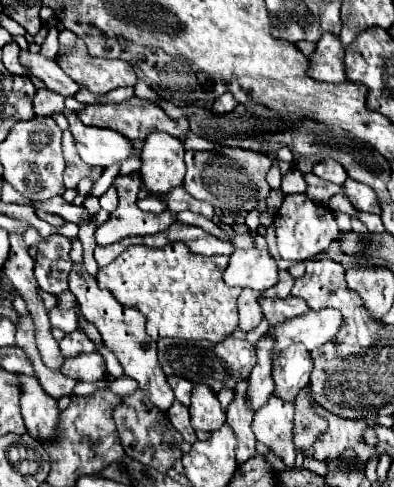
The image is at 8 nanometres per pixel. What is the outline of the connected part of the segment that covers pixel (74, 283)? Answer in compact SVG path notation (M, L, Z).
M73 266L69 276L69 290L77 296L79 310L83 312L85 320L95 324L99 328L103 344L117 356L119 364L123 366L125 376L139 382L139 388L145 392L145 396L163 412L167 414L169 406L175 402L173 390L161 370L161 364L157 360L157 342L151 340L145 334L145 316L139 310L125 308L111 296L109 290L101 290L93 276L85 272L83 266Z

